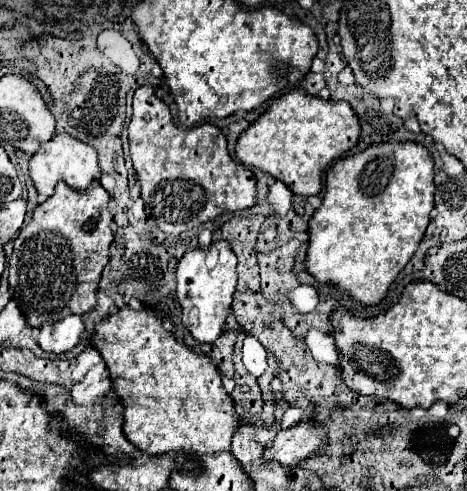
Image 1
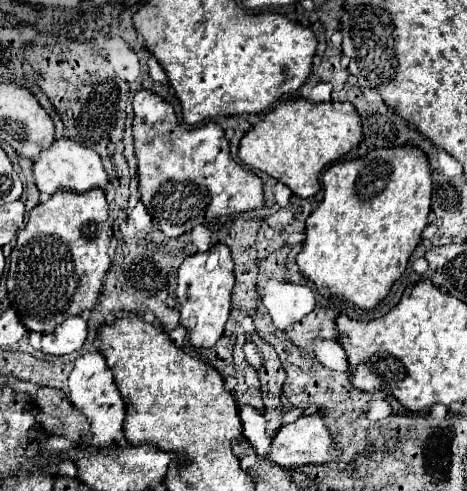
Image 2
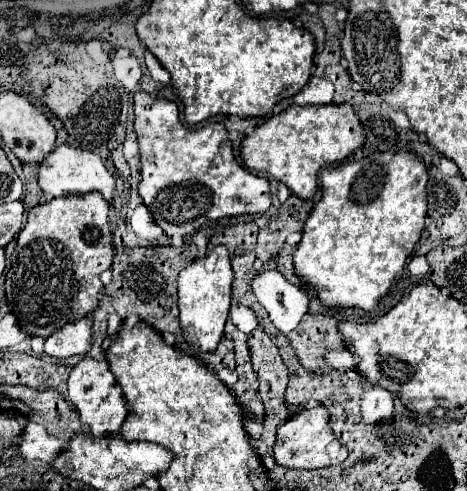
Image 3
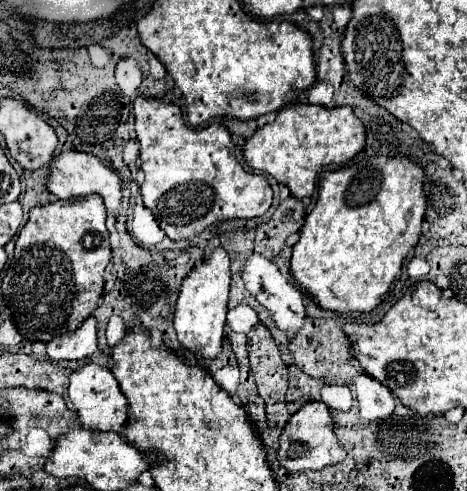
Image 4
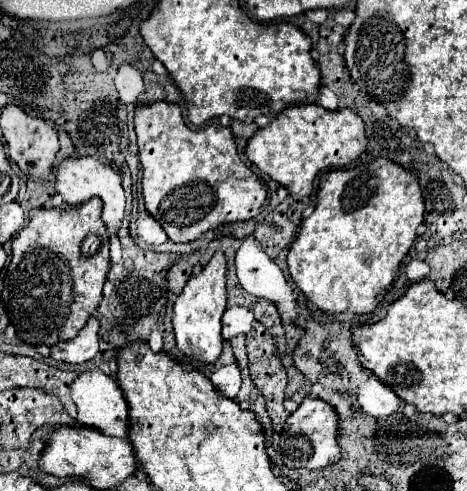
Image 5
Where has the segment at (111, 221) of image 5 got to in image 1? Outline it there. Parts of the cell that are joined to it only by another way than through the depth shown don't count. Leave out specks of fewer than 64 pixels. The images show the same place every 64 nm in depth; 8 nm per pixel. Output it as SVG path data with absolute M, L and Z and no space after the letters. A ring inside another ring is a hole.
M66 132L56 134L52 140L44 142L40 146L40 150L30 158L30 178L32 178L38 194L42 194L42 196L52 196L54 186L60 180L64 180L68 186L72 186L76 190L88 188L92 180L100 178L100 166L98 166L96 150L90 144L84 144Z

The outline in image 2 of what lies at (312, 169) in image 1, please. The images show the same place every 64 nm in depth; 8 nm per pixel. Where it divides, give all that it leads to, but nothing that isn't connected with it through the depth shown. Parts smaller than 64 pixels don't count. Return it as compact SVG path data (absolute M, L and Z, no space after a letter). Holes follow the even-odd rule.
M298 96L280 102L242 136L238 158L286 184L296 196L310 198L318 192L318 174L358 146L360 140L360 116L350 102L312 102Z

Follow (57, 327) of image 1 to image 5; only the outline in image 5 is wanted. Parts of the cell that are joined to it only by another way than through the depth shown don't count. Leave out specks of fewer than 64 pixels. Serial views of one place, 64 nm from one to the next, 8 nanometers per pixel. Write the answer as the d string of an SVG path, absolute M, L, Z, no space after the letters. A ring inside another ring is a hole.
M90 316L86 326L78 332L76 338L68 342L54 344L50 348L50 358L68 364L80 364L98 354L98 318Z

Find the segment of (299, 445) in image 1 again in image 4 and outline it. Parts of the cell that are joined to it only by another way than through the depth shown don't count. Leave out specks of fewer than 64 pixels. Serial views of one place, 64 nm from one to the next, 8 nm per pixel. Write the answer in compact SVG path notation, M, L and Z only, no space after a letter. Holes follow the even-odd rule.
M306 402L296 414L290 416L280 432L276 454L278 462L288 470L320 470L346 458L346 454L340 454L340 442L334 436L332 416L324 402Z

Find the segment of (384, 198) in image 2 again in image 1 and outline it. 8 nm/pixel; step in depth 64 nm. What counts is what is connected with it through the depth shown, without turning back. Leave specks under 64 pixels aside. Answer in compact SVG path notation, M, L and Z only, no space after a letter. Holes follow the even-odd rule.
M392 142L392 144L372 144L368 146L366 150L358 152L358 154L352 154L352 156L344 156L344 158L338 158L326 172L326 192L324 192L324 198L322 198L322 206L314 212L312 220L310 220L310 228L308 228L308 234L310 234L310 242L308 242L308 256L306 256L306 268L308 272L318 280L318 282L332 282L344 290L348 290L352 294L352 298L364 302L364 304L378 304L390 284L396 280L396 276L402 272L402 268L410 262L410 258L414 256L418 244L422 242L424 238L424 232L430 224L430 210L434 208L434 160L430 156L430 152L422 146L422 144L416 144L416 142Z

